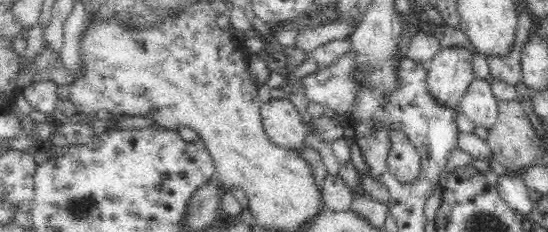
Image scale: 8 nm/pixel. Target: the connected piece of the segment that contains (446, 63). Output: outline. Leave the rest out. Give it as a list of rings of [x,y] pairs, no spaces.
[[[444,47],[428,63],[428,88],[440,102],[457,109],[474,77],[474,55],[470,49]]]

